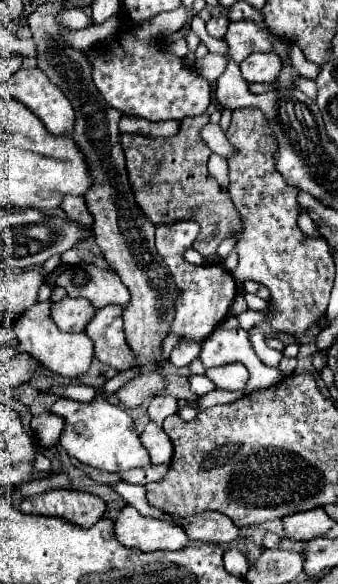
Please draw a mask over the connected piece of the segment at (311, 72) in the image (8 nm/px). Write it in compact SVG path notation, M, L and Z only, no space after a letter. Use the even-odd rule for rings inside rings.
M292 45L290 61L292 61L292 67L294 67L294 71L296 71L296 73L300 73L302 77L308 77L308 79L316 79L318 71L320 71L320 67L318 67L316 63L308 61L308 59L304 57L304 53L302 53L302 49L300 49L300 47Z

